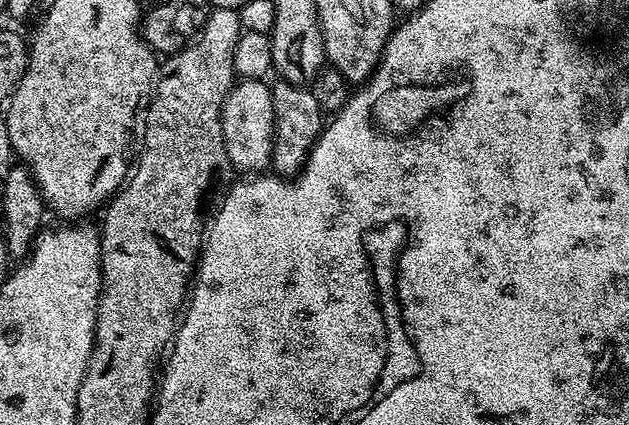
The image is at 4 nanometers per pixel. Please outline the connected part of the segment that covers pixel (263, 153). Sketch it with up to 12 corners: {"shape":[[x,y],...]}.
{"shape":[[232,84],[222,109],[228,163],[244,173],[271,164],[272,88]]}

